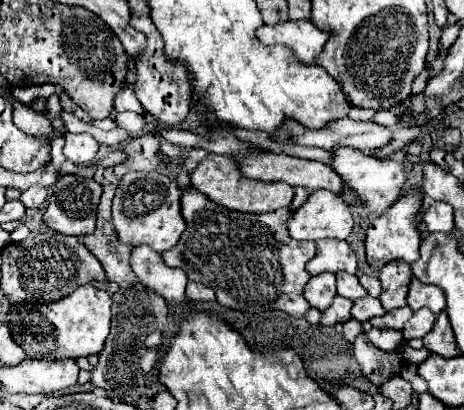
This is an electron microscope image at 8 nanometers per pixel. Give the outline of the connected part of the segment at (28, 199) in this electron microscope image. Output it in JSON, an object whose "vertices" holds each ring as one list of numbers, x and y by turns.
{"vertices":[[32,186,26,192,22,192,20,200,26,208,40,208,46,202,46,196,48,196,48,190,44,186]]}

